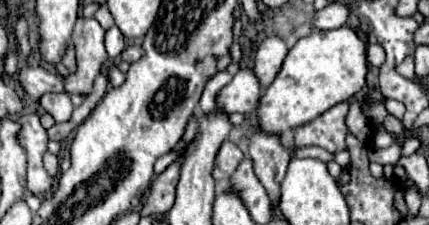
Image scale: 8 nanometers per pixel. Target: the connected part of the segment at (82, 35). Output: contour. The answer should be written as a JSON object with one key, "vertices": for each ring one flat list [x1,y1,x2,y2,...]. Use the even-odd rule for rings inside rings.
{"vertices":[[78,17,72,43,76,47,76,59,78,59,78,71,68,75,64,79,64,87,70,95,84,93,88,95,92,91,92,81,100,75,102,63,108,59,104,49,104,29,94,17]]}

